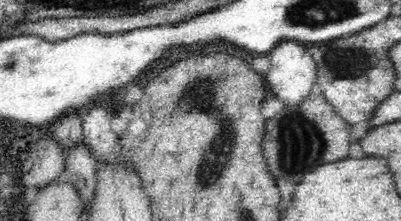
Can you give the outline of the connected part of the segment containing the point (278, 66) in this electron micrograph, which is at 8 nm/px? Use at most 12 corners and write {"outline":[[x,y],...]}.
{"outline":[[303,41],[269,52],[262,151],[295,184],[348,158],[349,124],[315,91]]}

